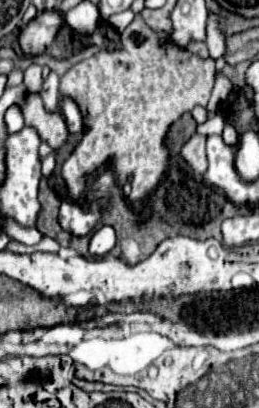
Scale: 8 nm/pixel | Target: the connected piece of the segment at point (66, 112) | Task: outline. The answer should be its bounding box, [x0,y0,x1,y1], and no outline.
[59,97,83,133]

